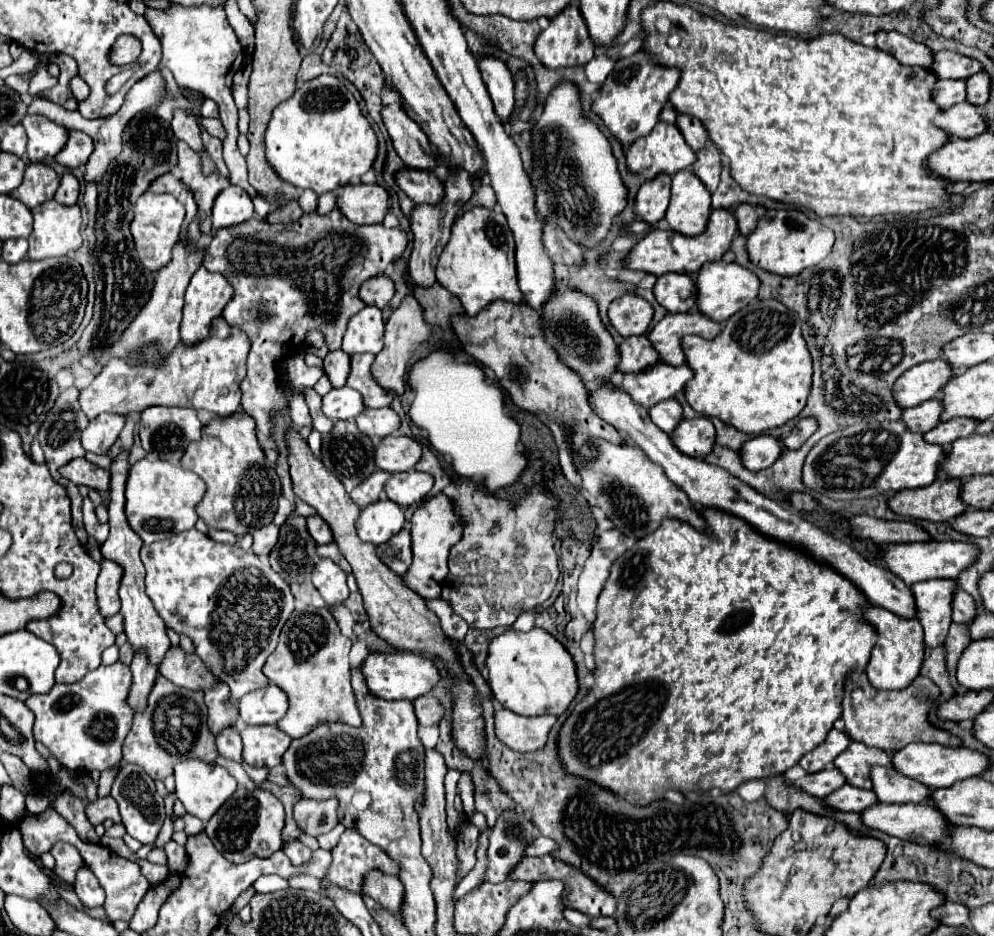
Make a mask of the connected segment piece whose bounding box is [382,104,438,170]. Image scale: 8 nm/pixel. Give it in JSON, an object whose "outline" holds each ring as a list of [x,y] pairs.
{"outline":[[[400,104],[384,106],[382,118],[384,118],[386,130],[392,138],[394,150],[398,152],[398,156],[404,160],[404,164],[408,168],[436,170],[438,158],[436,158],[426,134],[414,120],[410,120],[410,116],[406,116],[406,112]]]}

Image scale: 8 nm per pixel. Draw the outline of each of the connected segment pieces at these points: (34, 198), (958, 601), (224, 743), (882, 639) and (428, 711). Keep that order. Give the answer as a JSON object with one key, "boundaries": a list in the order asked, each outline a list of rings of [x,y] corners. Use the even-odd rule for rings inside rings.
{"boundaries":[[[[36,162],[26,168],[24,182],[12,192],[12,196],[24,202],[32,210],[42,202],[54,198],[58,186],[60,186],[60,180],[54,168],[44,162]]],[[[956,590],[952,604],[952,621],[956,624],[970,624],[976,616],[976,602],[968,592]]],[[[228,728],[226,732],[222,732],[222,736],[216,736],[216,746],[218,746],[218,754],[230,760],[236,760],[238,764],[244,762],[242,758],[242,740],[236,728]]],[[[870,606],[866,610],[866,618],[878,630],[878,642],[872,650],[870,662],[866,666],[866,676],[868,676],[870,684],[878,690],[904,690],[904,688],[908,688],[920,676],[920,668],[922,668],[922,662],[926,656],[926,646],[924,646],[920,622],[896,618],[896,614],[892,614],[880,606]]],[[[430,692],[426,696],[420,696],[414,700],[414,710],[420,726],[434,726],[444,718],[444,706],[438,702],[438,698]]]]}

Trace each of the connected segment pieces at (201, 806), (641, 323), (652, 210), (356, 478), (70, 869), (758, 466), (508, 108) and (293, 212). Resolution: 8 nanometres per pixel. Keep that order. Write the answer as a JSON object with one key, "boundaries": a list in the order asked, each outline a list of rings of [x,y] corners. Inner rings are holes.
{"boundaries":[[[[184,760],[176,764],[174,776],[178,800],[184,804],[188,814],[200,818],[202,822],[208,822],[216,814],[216,810],[236,792],[236,780],[226,772],[226,768],[218,764],[206,764],[202,760]]],[[[626,294],[618,300],[614,300],[608,308],[608,318],[610,318],[612,326],[624,338],[646,334],[646,330],[652,322],[652,316],[654,316],[652,304],[636,294]]],[[[662,172],[660,176],[646,180],[636,194],[636,214],[648,224],[656,224],[664,218],[670,200],[670,176]]],[[[338,420],[332,432],[322,436],[322,464],[344,484],[346,492],[352,492],[352,488],[356,488],[370,476],[370,472],[376,470],[372,440],[358,430],[354,420]]],[[[58,842],[50,854],[56,858],[56,866],[54,872],[58,874],[58,878],[62,878],[68,884],[74,884],[74,876],[78,870],[78,864],[82,864],[84,860],[78,856],[78,850],[72,844],[66,842]]],[[[756,436],[752,440],[748,440],[740,454],[742,454],[742,462],[746,464],[746,468],[750,470],[762,470],[768,468],[770,464],[774,464],[774,460],[778,460],[778,456],[782,454],[784,446],[782,440],[778,436]]],[[[484,54],[478,58],[478,70],[494,102],[496,114],[500,116],[500,120],[508,122],[514,108],[514,82],[508,66],[500,58]]],[[[290,200],[290,202],[286,202],[284,206],[280,206],[280,208],[272,210],[272,212],[268,214],[266,222],[270,222],[270,224],[276,224],[276,222],[288,224],[288,222],[298,220],[298,216],[302,216],[302,208],[300,208],[298,200]]]]}

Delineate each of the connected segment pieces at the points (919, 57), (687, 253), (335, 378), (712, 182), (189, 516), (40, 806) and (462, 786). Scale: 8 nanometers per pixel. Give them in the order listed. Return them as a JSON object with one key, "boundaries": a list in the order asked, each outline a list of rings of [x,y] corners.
{"boundaries":[[[[878,32],[878,48],[892,54],[896,60],[908,66],[930,68],[934,64],[934,52],[922,42],[912,40],[900,32]]],[[[718,208],[712,212],[706,230],[698,236],[682,236],[674,230],[650,230],[630,252],[626,258],[626,266],[632,270],[644,270],[654,276],[662,276],[666,272],[682,272],[682,274],[696,274],[702,264],[720,260],[728,250],[732,240],[738,234],[738,224],[732,210]]],[[[344,350],[328,352],[324,358],[324,372],[334,388],[346,384],[346,376],[350,374],[350,354]]],[[[708,144],[706,148],[702,148],[696,154],[696,162],[692,166],[694,174],[698,174],[698,178],[706,184],[706,188],[710,192],[714,192],[714,188],[718,188],[718,176],[722,170],[720,164],[720,150],[716,148],[716,144]]],[[[138,460],[128,474],[126,484],[126,518],[130,528],[142,538],[144,544],[166,540],[178,532],[194,528],[198,514],[196,504],[202,498],[204,484],[198,474],[174,466],[164,460]]],[[[32,794],[32,796],[26,796],[26,810],[32,812],[32,814],[38,814],[44,810],[44,806],[50,806],[50,800],[44,798],[44,796],[38,796],[38,794]]],[[[462,774],[460,780],[458,780],[458,790],[460,790],[460,796],[462,796],[462,802],[464,802],[464,812],[474,812],[474,782],[470,778],[470,774]]]]}

